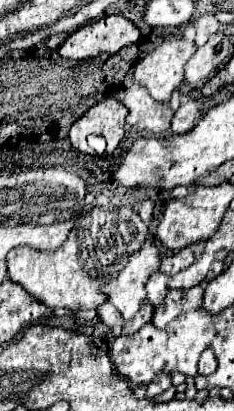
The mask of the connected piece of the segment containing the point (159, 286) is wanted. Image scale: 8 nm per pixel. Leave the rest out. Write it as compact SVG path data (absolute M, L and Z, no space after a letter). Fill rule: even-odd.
M154 273L148 283L146 283L146 291L148 291L148 301L158 307L158 303L162 303L162 299L166 299L166 283L170 281L168 275L164 273Z

